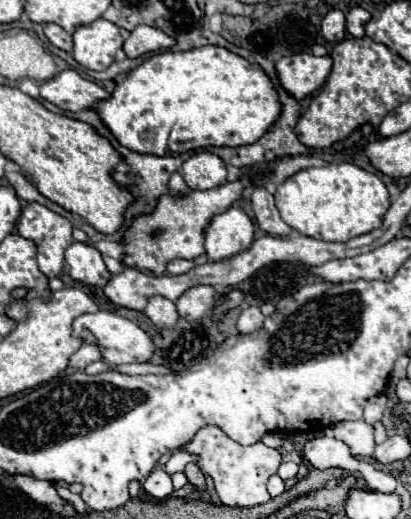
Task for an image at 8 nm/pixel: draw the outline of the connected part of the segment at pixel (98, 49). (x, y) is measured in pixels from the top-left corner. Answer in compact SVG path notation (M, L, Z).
M104 17L74 31L72 55L86 69L104 71L114 61L118 49L122 49L120 29Z

